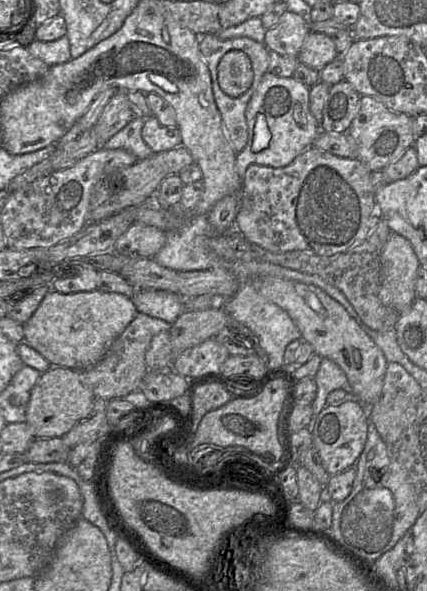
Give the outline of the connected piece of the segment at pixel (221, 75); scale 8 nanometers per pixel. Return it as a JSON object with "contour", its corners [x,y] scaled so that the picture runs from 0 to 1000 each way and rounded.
{"contour":[[[539,85],[520,95],[508,113],[508,134],[520,154],[555,166],[569,161],[593,137],[585,98],[564,85]]]}

